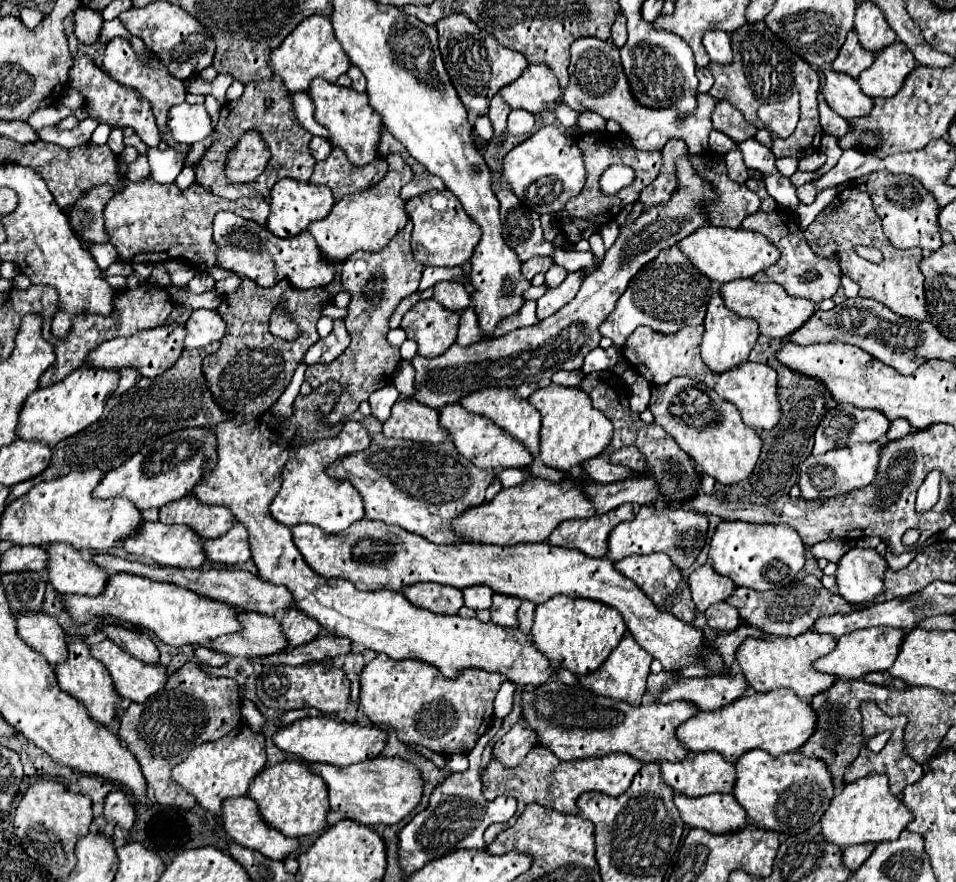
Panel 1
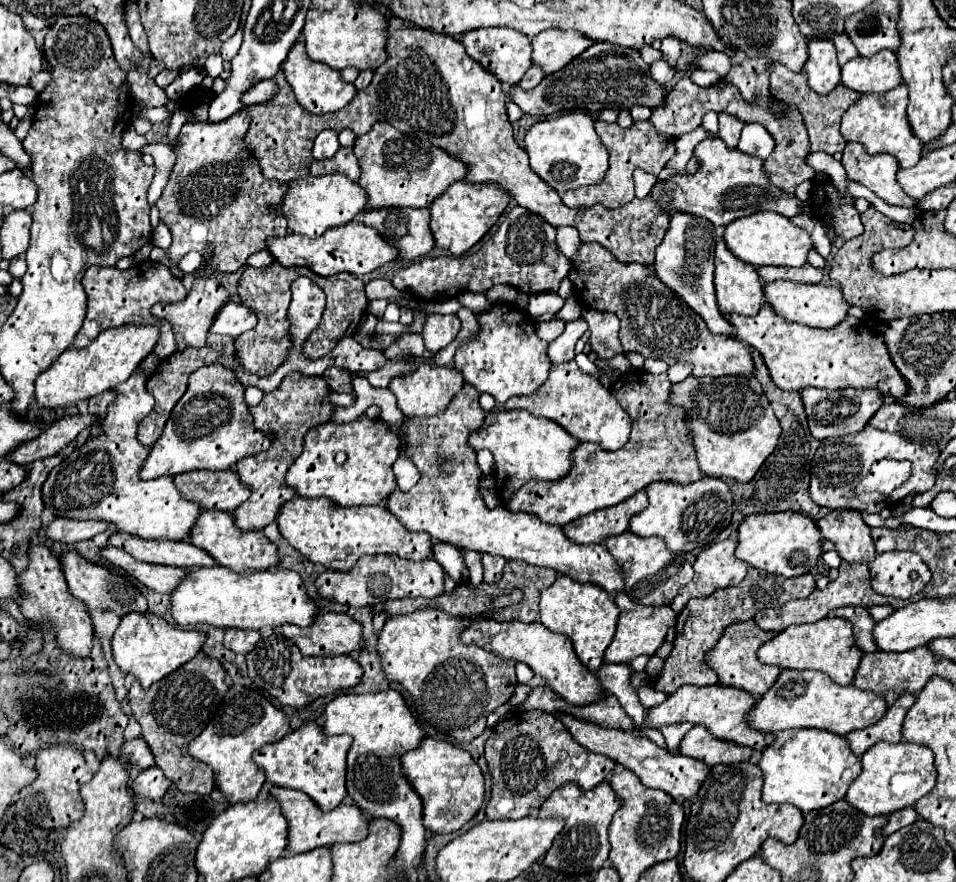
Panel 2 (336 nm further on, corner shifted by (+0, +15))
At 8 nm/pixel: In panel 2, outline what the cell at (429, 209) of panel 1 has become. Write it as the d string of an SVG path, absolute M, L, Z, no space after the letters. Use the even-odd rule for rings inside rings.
M451 184L437 200L431 204L431 234L435 246L447 248L453 256L461 256L473 244L477 244L483 234L499 220L509 204L509 194L497 184Z

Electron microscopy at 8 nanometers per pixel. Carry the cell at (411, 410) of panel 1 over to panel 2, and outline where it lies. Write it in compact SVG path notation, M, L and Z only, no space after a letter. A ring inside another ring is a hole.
M421 364L415 372L393 378L389 384L389 390L395 394L397 406L405 414L405 418L413 418L413 416L437 416L445 412L445 408L449 406L449 400L453 400L453 396L461 390L461 384L463 384L461 374L455 368Z

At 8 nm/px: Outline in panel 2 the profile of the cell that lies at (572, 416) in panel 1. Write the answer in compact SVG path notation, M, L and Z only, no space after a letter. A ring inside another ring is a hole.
M575 360L565 364L553 364L549 380L533 396L517 396L505 404L507 410L527 410L533 416L547 416L565 428L579 442L595 442L603 450L619 450L629 440L631 418L613 400L609 390L593 376L579 370Z

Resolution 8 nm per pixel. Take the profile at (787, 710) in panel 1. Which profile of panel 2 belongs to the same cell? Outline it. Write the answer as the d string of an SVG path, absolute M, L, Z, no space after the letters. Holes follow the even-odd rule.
M781 670L775 684L761 696L747 712L747 724L759 732L779 732L789 728L819 728L833 734L849 734L859 728L875 724L887 706L885 700L873 692L857 690L853 686L839 686L817 670Z

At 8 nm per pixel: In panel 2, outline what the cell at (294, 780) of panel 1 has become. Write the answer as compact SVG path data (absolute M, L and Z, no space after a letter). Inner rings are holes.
M315 722L303 724L273 744L265 744L253 754L253 762L265 770L267 782L305 792L323 812L337 808L347 796L345 790L345 756L349 750L349 736L321 736L321 726Z

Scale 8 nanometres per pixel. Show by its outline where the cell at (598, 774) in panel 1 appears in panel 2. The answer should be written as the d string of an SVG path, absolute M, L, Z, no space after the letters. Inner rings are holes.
M529 710L529 712L515 712L511 718L499 722L489 740L485 742L485 760L491 774L491 800L487 802L485 814L489 820L517 820L523 816L529 816L539 808L541 802L559 786L567 782L575 782L581 790L593 790L597 784L601 784L617 766L617 762L609 760L609 756L587 752L581 744L575 742L567 726L561 722L559 716L547 714L541 710Z

